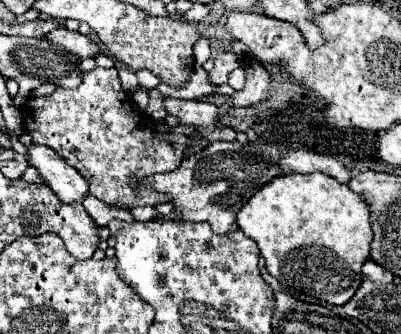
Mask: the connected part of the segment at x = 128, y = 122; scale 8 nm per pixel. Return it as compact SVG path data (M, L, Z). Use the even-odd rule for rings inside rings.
M94 68L90 72L82 74L82 84L76 90L56 88L52 96L46 98L28 98L24 104L24 130L32 136L32 142L50 146L60 154L70 166L80 170L84 178L88 178L90 194L98 200L110 204L110 206L122 206L126 210L132 210L136 206L156 206L170 202L170 194L160 194L152 190L150 186L144 186L140 180L146 176L152 176L156 172L172 172L180 166L180 162L186 156L186 148L190 148L192 140L190 136L176 136L172 132L156 134L154 126L148 126L148 118L142 118L132 98L122 90L118 80L116 68ZM136 176L136 188L132 188L132 178Z

